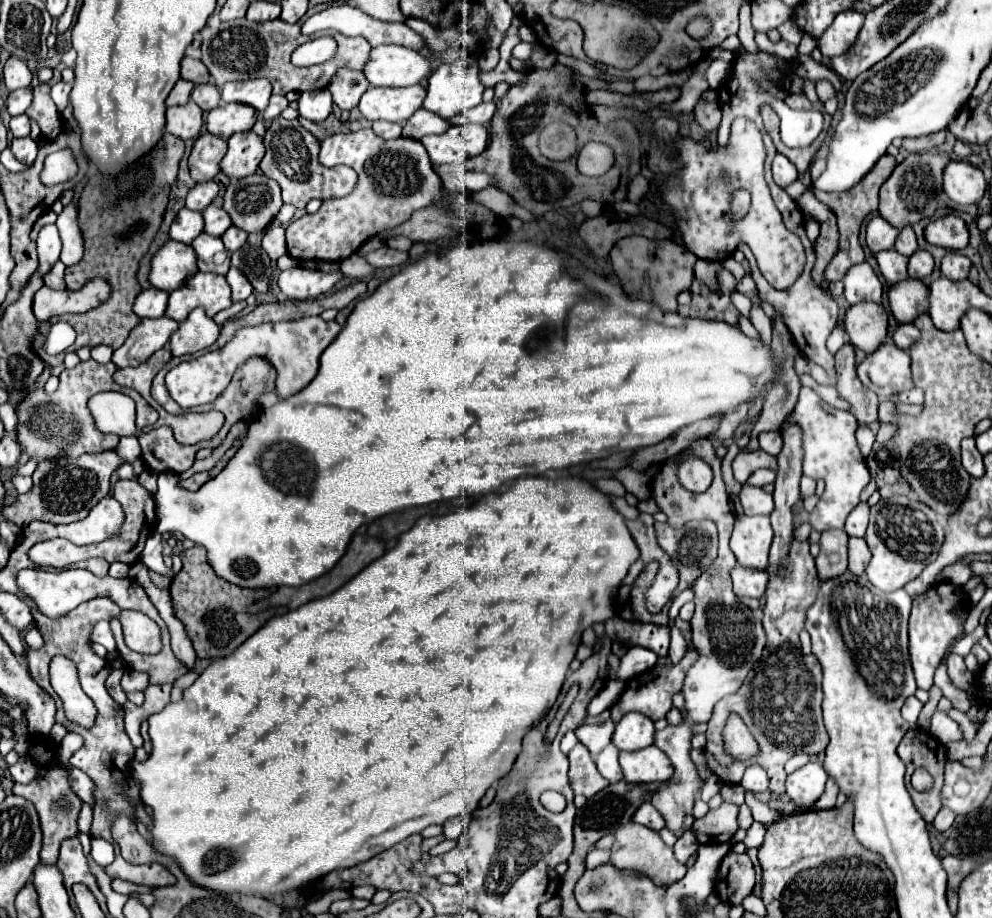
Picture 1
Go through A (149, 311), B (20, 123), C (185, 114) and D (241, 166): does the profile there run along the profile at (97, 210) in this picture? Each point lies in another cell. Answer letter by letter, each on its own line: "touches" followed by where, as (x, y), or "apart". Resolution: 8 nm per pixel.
A: touches (133, 305)
B: apart
C: touches (175, 135)
D: apart

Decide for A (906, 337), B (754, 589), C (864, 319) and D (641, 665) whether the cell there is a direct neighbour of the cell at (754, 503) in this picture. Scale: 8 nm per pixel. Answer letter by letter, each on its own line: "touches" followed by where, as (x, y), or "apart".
A: apart
B: apart
C: apart
D: apart

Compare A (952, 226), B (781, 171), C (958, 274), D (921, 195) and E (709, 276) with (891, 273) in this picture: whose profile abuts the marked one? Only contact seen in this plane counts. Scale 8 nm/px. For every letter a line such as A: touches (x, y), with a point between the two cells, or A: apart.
A: apart
B: apart
C: apart
D: apart
E: apart

